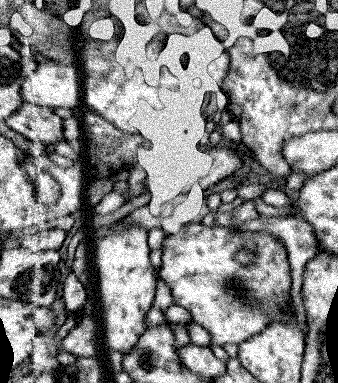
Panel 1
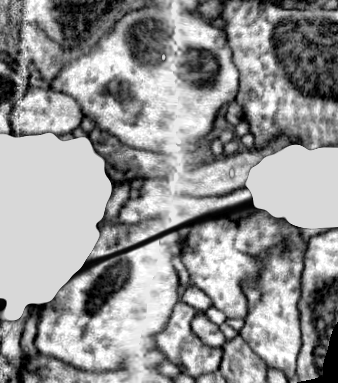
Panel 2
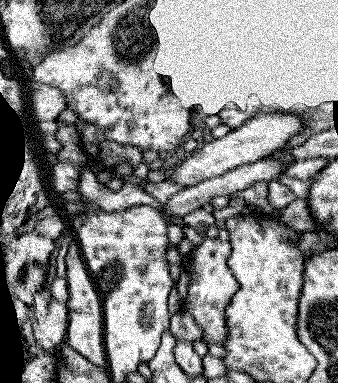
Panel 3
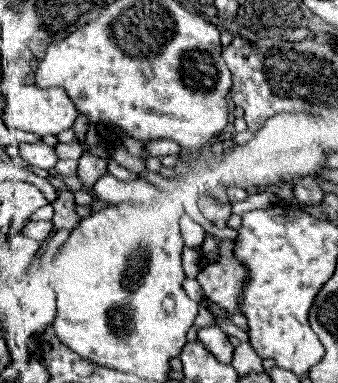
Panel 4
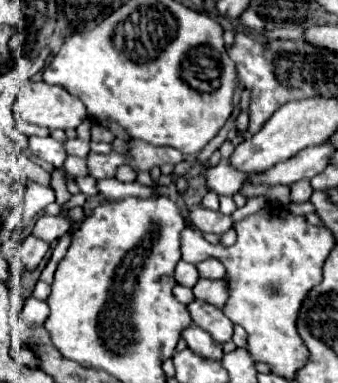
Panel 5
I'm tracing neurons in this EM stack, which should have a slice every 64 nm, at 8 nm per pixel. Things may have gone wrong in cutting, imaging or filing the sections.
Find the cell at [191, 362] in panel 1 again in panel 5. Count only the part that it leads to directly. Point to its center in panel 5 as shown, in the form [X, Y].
[200, 341]

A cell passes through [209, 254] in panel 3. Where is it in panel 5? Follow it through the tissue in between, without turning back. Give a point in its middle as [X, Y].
[216, 292]

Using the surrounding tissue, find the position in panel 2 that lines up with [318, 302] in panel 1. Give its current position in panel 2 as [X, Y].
[321, 271]

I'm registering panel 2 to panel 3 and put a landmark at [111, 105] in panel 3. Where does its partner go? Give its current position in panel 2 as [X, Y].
[126, 114]

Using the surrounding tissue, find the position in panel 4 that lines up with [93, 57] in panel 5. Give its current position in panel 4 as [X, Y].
[85, 56]

